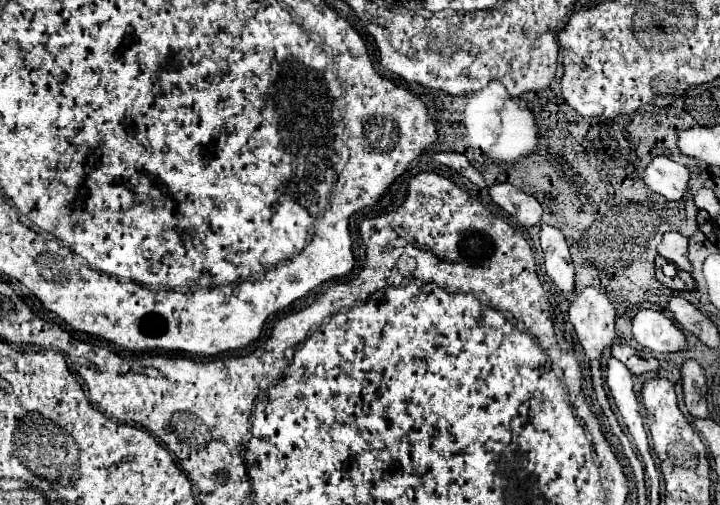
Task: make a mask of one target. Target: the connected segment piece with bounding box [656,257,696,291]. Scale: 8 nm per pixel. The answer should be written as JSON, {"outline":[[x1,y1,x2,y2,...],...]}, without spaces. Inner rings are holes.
{"outline":[[656,257,656,279,662,283,662,285,666,285,666,287,670,287,670,289,676,289,676,291,694,291,696,289,696,281,690,277,690,273,686,273,686,271,680,271,678,273,678,277,666,277,664,275,664,271,662,271,662,267,666,265,668,261,664,259,664,257]]}

